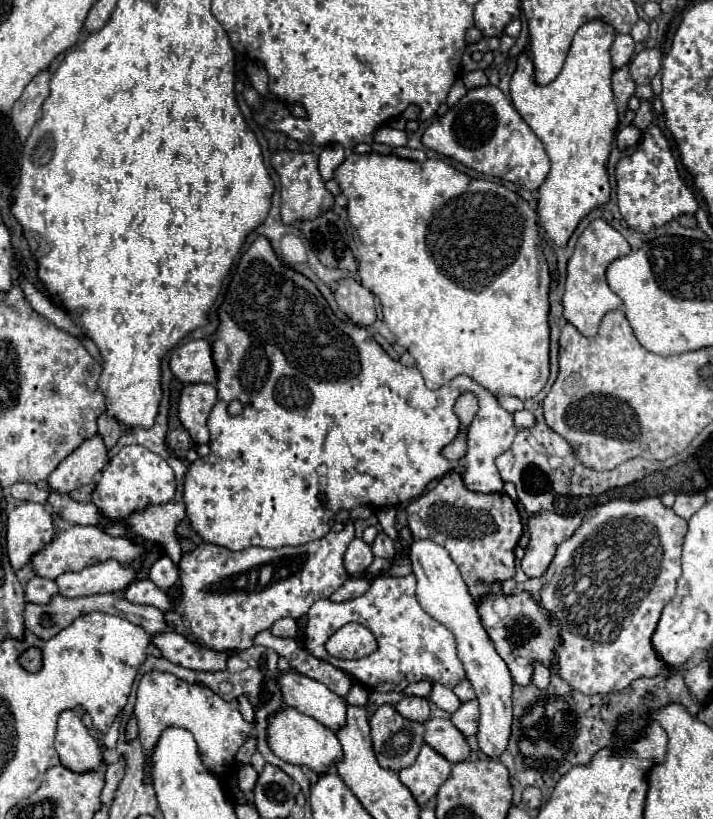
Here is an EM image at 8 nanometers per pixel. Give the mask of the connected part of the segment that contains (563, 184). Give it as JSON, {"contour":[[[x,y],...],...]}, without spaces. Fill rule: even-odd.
{"contour":[[[599,19],[587,21],[585,25],[579,27],[579,31],[573,37],[569,55],[565,59],[565,65],[561,73],[557,75],[555,81],[549,85],[537,85],[533,79],[533,63],[527,53],[523,53],[517,61],[517,71],[511,79],[511,101],[519,115],[527,121],[527,125],[533,129],[533,133],[543,141],[545,153],[551,161],[551,169],[539,187],[539,203],[537,203],[537,213],[539,213],[539,223],[551,237],[551,241],[557,247],[565,247],[573,231],[577,229],[579,221],[589,215],[593,209],[605,205],[611,197],[611,185],[609,185],[609,175],[607,175],[607,159],[613,147],[615,131],[619,125],[619,113],[615,107],[613,91],[611,91],[611,75],[613,75],[613,65],[609,57],[611,43],[615,39],[615,29]]]}

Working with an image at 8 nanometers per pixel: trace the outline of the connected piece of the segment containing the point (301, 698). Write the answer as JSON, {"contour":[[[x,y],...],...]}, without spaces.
{"contour":[[[281,673],[279,675],[279,685],[281,685],[281,691],[283,691],[283,701],[289,707],[293,707],[293,709],[297,709],[297,711],[301,711],[301,713],[317,719],[319,723],[323,723],[325,727],[329,727],[335,733],[345,725],[347,707],[349,705],[363,707],[367,703],[367,699],[369,699],[369,691],[361,683],[353,683],[351,691],[345,697],[339,697],[337,693],[333,693],[331,689],[327,689],[323,683],[319,683],[315,679],[309,679],[305,675],[299,675],[299,673]]]}

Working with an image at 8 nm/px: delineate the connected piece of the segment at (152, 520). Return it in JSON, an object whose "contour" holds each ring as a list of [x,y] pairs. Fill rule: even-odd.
{"contour":[[[169,501],[163,505],[147,505],[143,511],[133,511],[129,517],[119,521],[129,527],[127,529],[129,535],[161,543],[173,565],[179,567],[181,545],[175,537],[175,527],[177,521],[181,521],[183,517],[185,517],[185,505]]]}

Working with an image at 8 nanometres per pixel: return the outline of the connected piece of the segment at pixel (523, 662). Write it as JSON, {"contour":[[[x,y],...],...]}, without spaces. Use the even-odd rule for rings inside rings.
{"contour":[[[529,593],[487,595],[479,603],[481,603],[483,625],[491,635],[495,649],[507,661],[507,667],[515,683],[531,681],[535,659],[551,665],[551,657],[555,657],[555,649],[559,645],[559,623],[549,619],[547,611]]]}

